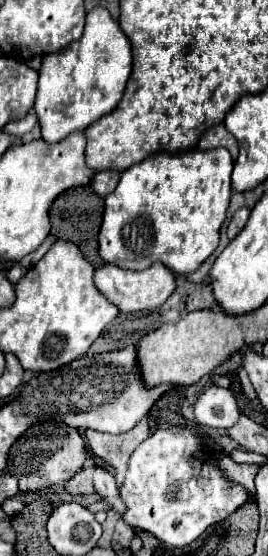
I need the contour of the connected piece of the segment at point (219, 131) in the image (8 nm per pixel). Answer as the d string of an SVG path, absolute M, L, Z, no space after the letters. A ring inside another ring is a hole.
M217 124L217 126L211 126L199 140L197 144L199 150L213 150L213 148L227 148L233 156L233 160L237 158L239 154L239 148L237 148L237 140L233 138L233 134L229 134L225 130L223 124Z

